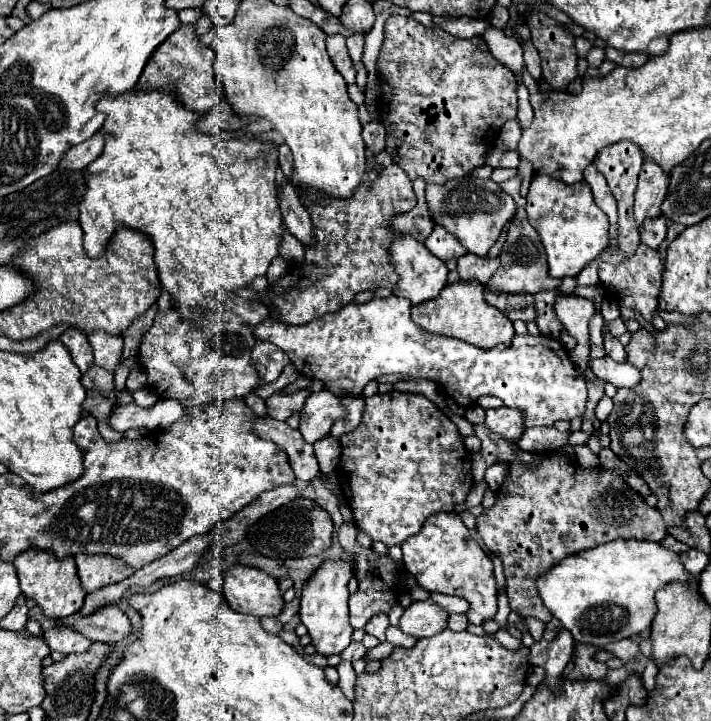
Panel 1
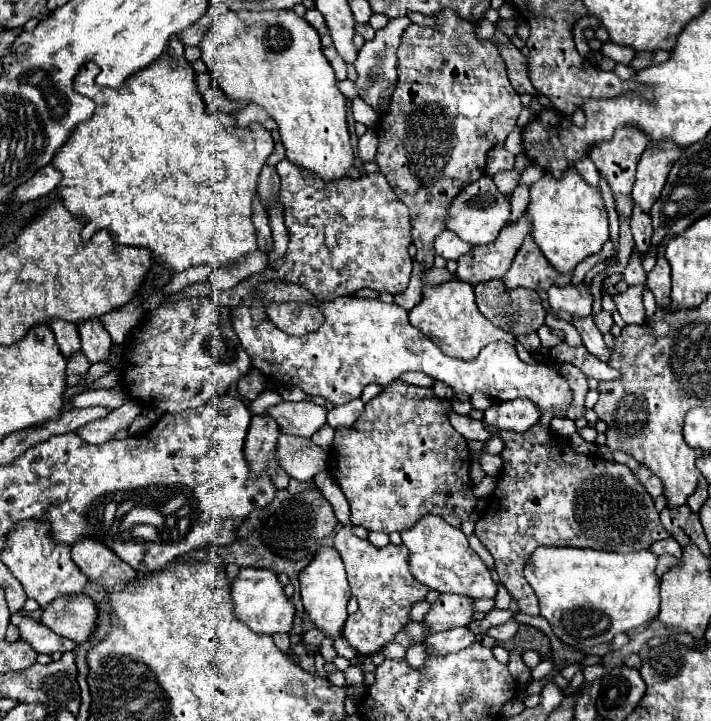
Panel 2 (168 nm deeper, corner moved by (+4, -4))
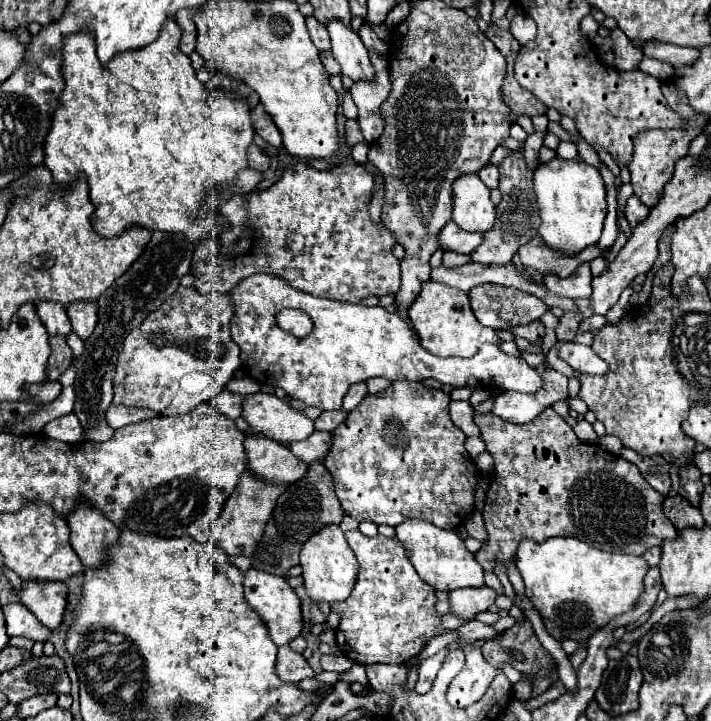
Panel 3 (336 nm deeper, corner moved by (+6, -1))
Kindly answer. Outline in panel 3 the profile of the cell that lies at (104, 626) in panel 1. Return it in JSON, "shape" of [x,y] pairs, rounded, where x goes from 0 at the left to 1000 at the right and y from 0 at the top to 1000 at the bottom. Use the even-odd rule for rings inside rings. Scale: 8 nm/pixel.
{"shape":[[[31,806],[28,817],[20,817],[20,825],[28,831],[34,842],[39,842],[51,859],[65,867],[68,872],[82,872],[87,864],[90,842],[93,842],[93,811],[82,806]]]}

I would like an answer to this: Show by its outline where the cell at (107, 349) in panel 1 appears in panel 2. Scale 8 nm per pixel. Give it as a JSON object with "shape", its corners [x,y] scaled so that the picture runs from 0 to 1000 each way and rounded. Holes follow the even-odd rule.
{"shape":[[[124,444],[110,449],[115,488],[127,502],[149,502],[152,491],[158,485],[158,469],[146,458],[146,452],[138,444]]]}

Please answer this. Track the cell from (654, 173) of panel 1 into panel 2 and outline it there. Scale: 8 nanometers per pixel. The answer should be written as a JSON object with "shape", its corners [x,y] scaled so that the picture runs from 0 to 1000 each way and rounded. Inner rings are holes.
{"shape":[[[909,205],[895,239],[895,255],[889,264],[892,283],[906,294],[925,277],[945,227],[956,219],[956,205]]]}

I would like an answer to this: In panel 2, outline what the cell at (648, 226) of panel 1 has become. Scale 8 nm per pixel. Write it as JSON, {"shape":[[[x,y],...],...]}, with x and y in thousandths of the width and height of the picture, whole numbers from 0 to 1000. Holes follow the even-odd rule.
{"shape":[[[892,286],[886,316],[889,316],[895,347],[909,352],[911,341],[914,341],[914,333],[917,333],[917,305],[914,305],[914,297],[909,297],[897,286]]]}

